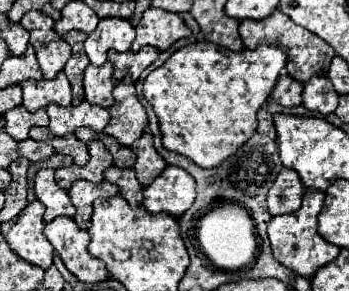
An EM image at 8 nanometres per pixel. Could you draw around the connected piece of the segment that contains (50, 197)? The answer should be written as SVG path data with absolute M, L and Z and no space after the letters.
M41 169L41 171L37 171L37 177L35 177L35 195L45 205L45 215L43 215L45 223L53 221L59 215L67 215L67 217L75 215L75 207L73 207L69 195L67 195L67 191L61 189L55 183L53 169Z

